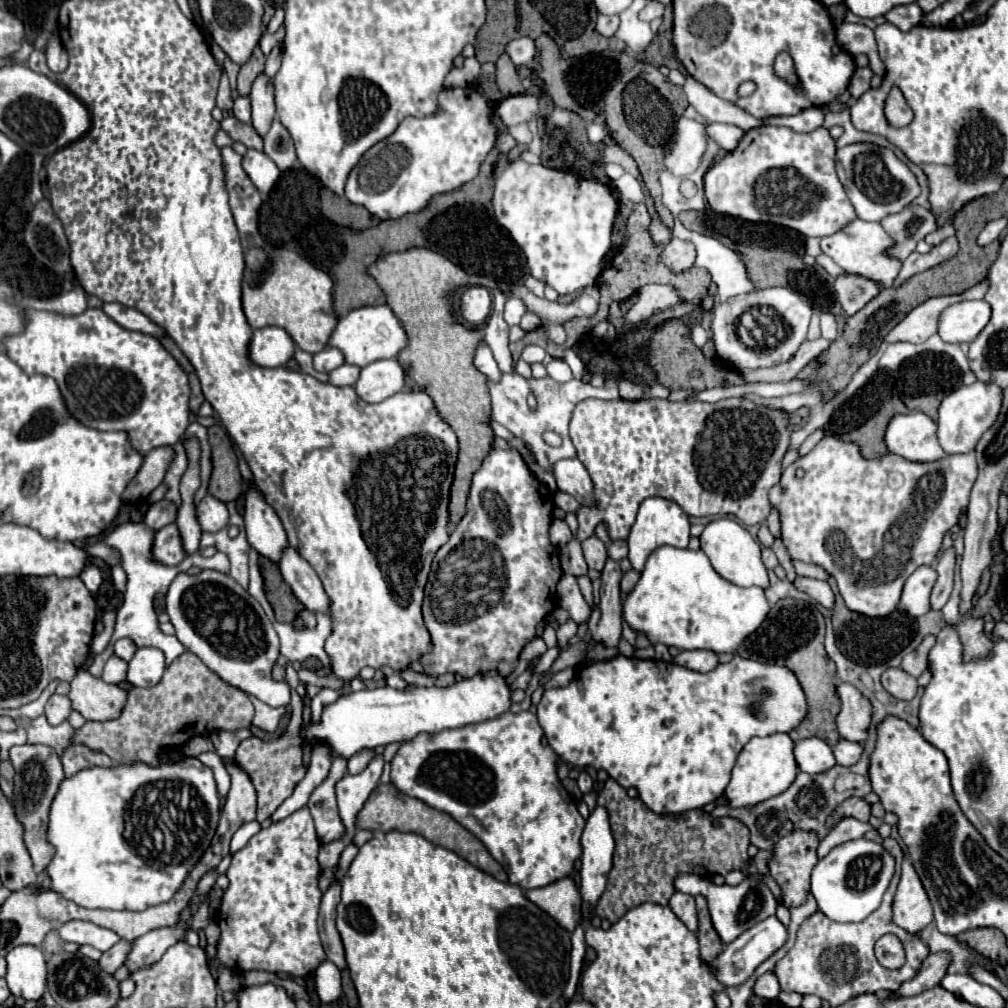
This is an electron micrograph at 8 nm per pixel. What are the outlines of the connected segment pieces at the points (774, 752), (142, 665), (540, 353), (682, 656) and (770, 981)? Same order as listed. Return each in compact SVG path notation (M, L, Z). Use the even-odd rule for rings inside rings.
M787 733L753 737L737 755L737 763L731 771L731 781L725 789L729 807L753 807L765 799L783 793L797 775L797 763L793 757L793 741Z
M137 649L127 663L127 681L135 687L153 687L159 683L165 667L165 657L159 649Z
M527 345L527 347L523 349L523 353L521 353L521 359L527 361L529 365L543 361L543 357L545 357L545 351L543 351L541 347L537 347L537 345Z
M697 649L697 651L681 651L677 657L673 657L673 663L679 663L681 667L699 671L699 673L709 673L719 665L719 657L713 651Z
M765 973L761 975L757 981L755 981L755 987L753 987L753 993L763 997L763 999L775 999L779 995L779 983L775 979L773 973Z

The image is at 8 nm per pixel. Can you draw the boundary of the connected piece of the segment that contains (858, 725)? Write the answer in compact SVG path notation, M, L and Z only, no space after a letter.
M837 683L837 697L841 709L837 713L837 731L847 741L861 743L867 737L867 727L871 721L871 703L855 691L849 683Z

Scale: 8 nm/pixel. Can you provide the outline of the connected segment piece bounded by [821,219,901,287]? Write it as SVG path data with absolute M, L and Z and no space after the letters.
M853 219L837 233L821 239L821 251L825 255L829 255L841 269L845 269L849 273L873 277L875 281L879 281L885 287L889 287L893 283L893 279L897 277L897 273L901 269L899 261L885 255L887 247L891 247L891 237L883 231L883 227L879 223L869 223L863 219Z

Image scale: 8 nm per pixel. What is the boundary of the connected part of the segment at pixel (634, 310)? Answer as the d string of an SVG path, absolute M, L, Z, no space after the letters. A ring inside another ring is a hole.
M643 285L637 295L639 297L637 297L635 305L625 315L627 323L631 323L631 325L641 323L645 317L649 317L651 313L655 313L659 309L667 309L667 307L673 307L679 303L677 291L671 285Z

